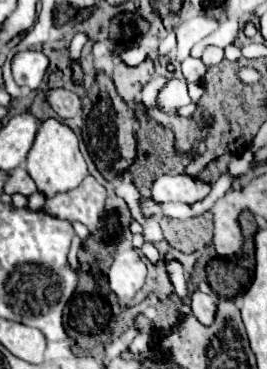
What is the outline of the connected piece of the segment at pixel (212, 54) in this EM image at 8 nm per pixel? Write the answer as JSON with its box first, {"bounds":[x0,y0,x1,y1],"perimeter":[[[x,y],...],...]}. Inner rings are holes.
{"bounds":[202,47,224,65],"perimeter":[[[206,47],[204,49],[204,53],[202,53],[202,61],[206,63],[206,65],[216,65],[216,63],[220,63],[224,59],[224,49],[220,49],[220,47]]]}

